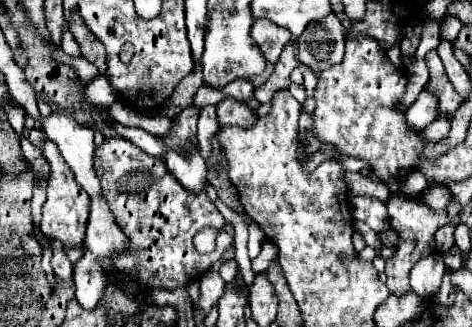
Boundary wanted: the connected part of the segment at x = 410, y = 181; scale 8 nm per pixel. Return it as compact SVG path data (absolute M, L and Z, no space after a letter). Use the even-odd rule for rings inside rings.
M411 172L401 183L400 190L405 194L415 194L428 187L428 182L420 172Z

